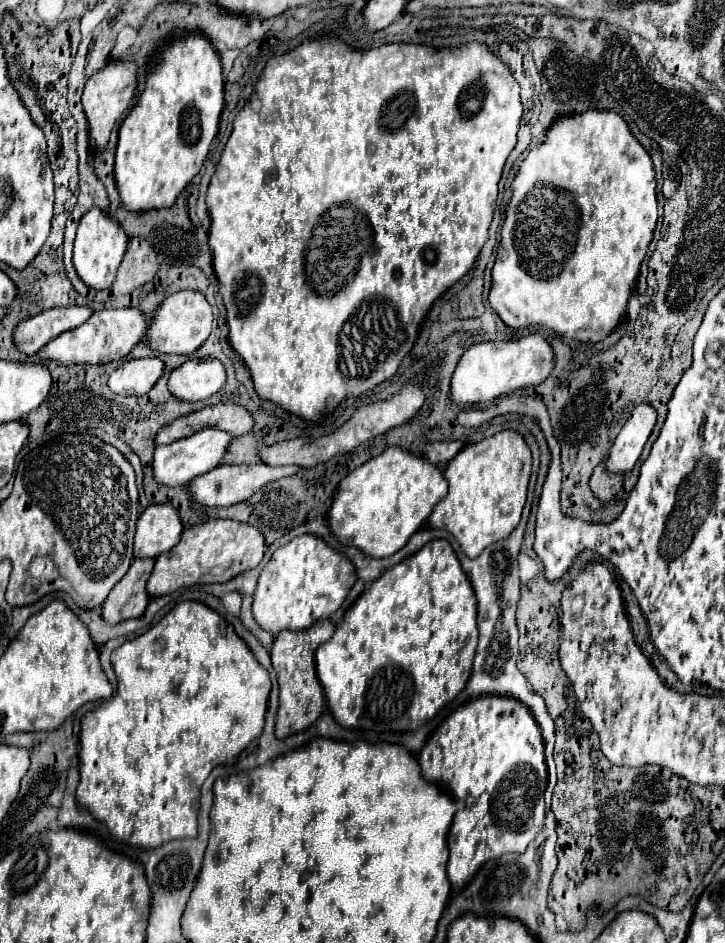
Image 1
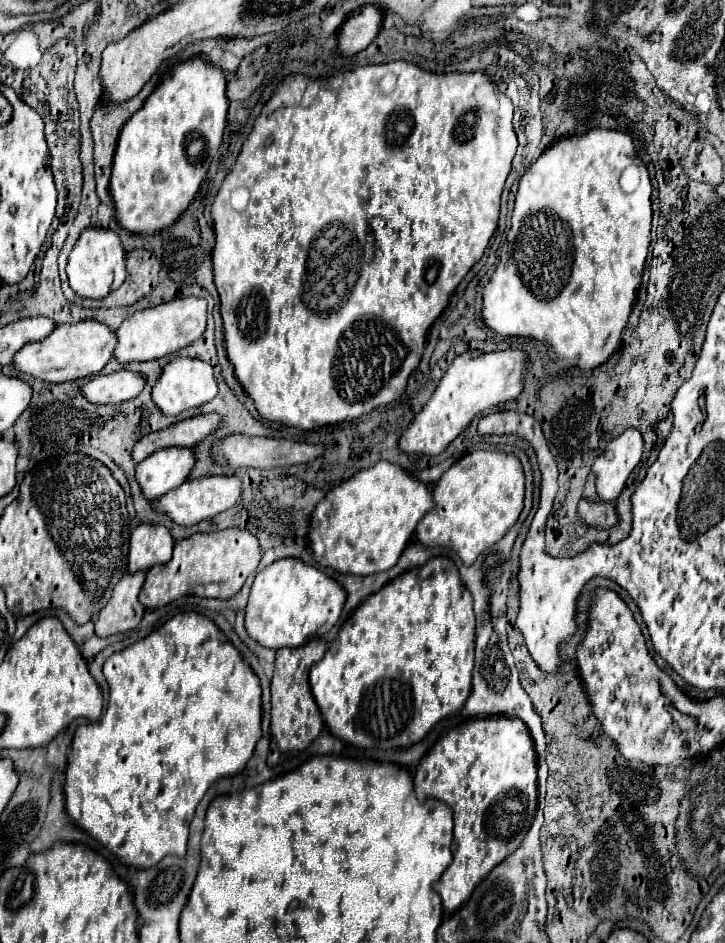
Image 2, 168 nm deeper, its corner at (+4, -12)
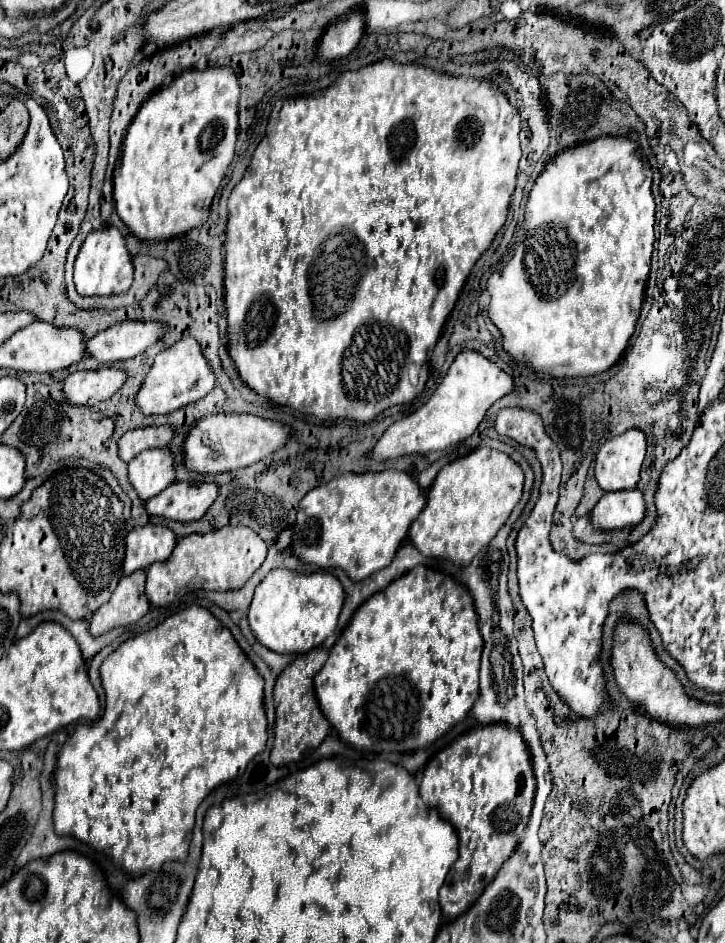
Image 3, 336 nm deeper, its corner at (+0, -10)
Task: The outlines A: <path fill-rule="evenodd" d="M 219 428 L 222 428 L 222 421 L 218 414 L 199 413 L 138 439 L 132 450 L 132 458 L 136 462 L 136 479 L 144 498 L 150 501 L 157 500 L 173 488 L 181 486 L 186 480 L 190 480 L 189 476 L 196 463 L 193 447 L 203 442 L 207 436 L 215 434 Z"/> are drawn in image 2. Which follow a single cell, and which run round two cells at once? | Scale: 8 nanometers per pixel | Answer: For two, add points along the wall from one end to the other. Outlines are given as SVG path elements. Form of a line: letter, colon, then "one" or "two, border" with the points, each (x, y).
A: two, border (192, 447), (162, 447), (136, 463)

